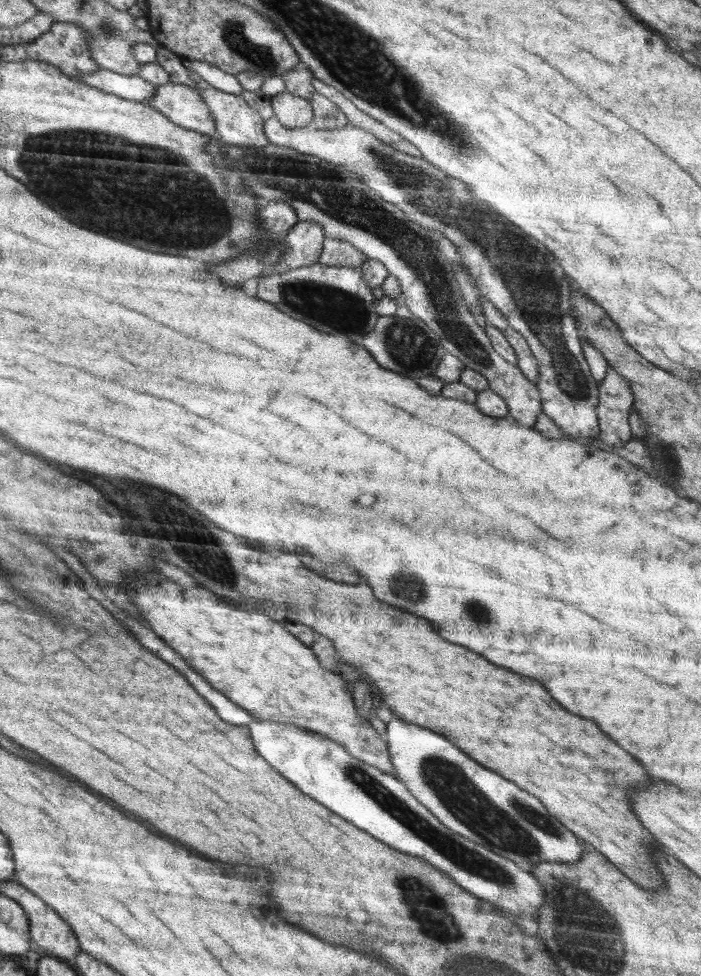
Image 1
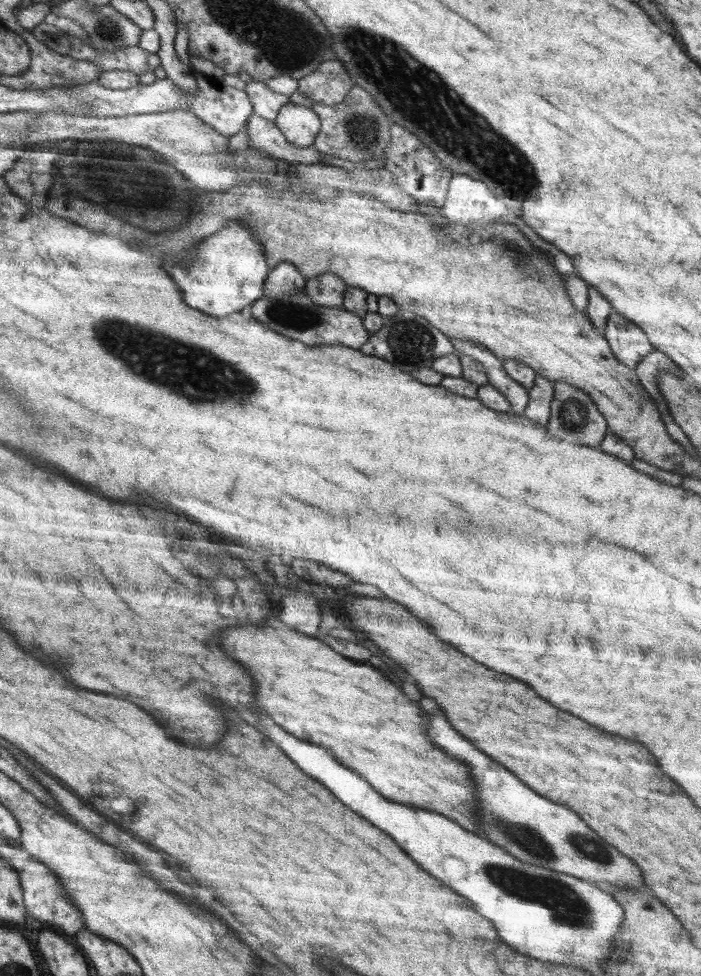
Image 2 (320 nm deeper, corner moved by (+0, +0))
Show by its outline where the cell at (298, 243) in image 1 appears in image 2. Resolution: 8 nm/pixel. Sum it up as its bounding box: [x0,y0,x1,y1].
[264,262,307,298]

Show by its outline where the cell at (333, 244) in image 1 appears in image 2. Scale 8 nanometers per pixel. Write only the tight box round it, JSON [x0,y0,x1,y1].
[305,272,347,306]

